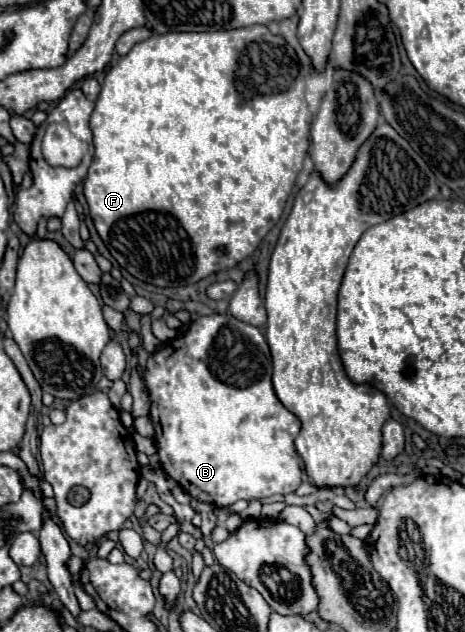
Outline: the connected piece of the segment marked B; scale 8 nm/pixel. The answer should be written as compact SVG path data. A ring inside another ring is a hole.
M229 313L199 317L185 335L175 337L159 351L151 353L145 367L143 381L151 399L149 417L155 427L161 467L193 499L223 509L239 499L253 501L271 495L287 495L301 485L303 469L295 449L301 421L287 411L275 395L269 345L257 327L237 321Z

